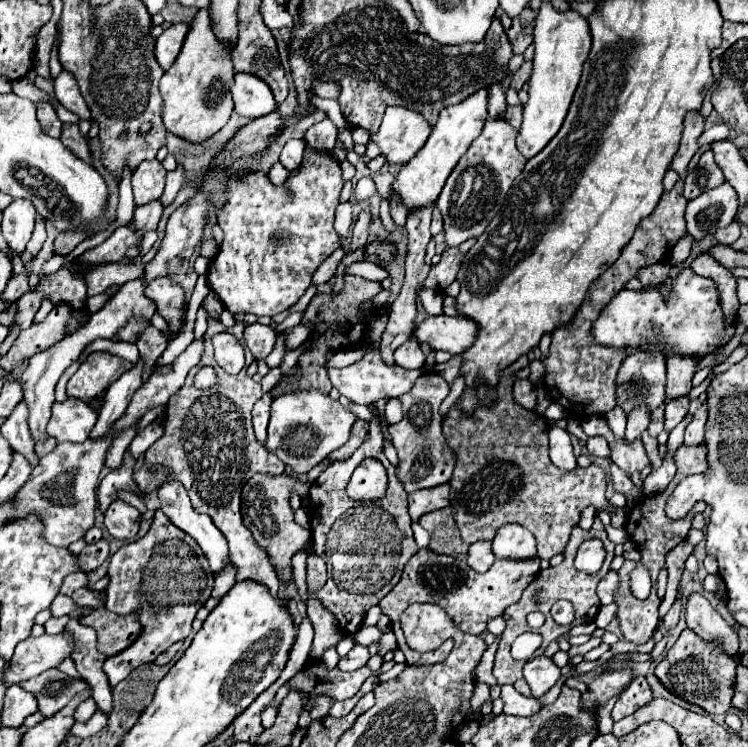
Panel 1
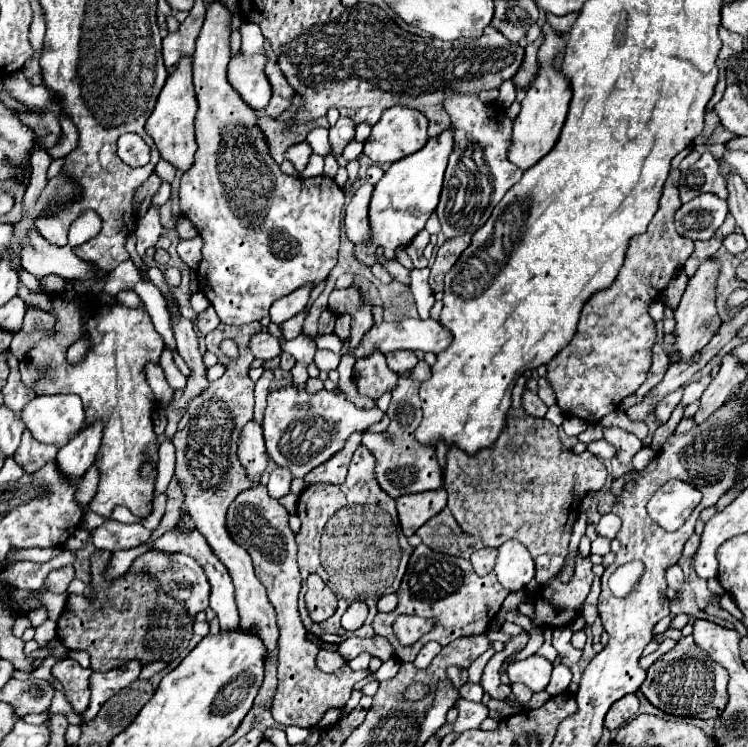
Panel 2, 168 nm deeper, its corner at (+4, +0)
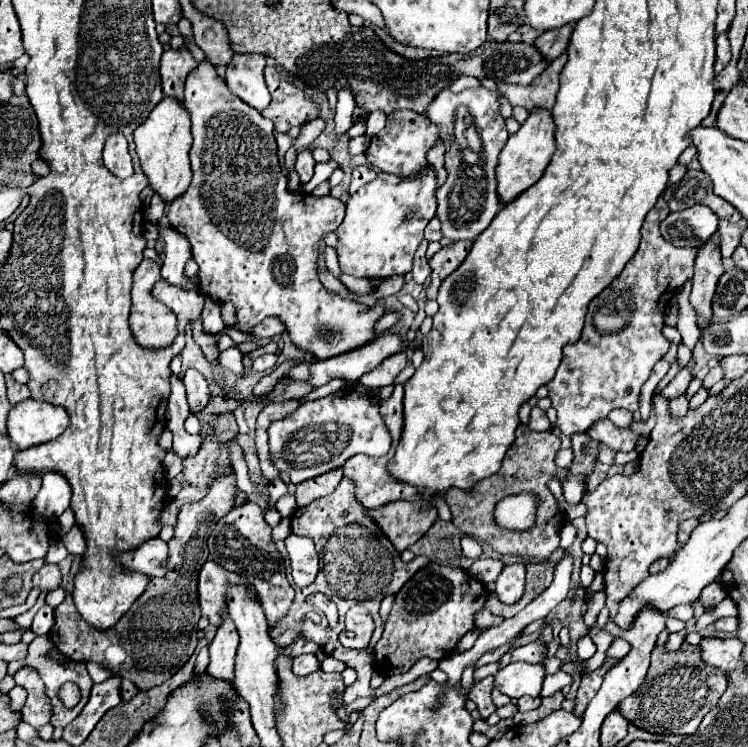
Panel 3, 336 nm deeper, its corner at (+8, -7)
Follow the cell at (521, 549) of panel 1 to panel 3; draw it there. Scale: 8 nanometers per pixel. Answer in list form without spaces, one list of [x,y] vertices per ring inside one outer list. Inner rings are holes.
[[[510,564],[496,580],[496,596],[504,604],[516,604],[524,594],[524,564]]]

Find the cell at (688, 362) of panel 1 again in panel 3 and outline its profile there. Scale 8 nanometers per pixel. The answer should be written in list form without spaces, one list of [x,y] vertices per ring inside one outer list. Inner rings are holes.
[[[708,240],[702,248],[698,248],[696,262],[694,262],[694,278],[692,278],[692,292],[690,304],[694,306],[696,314],[702,318],[712,318],[712,296],[716,292],[718,278],[724,274],[720,248],[716,242]]]

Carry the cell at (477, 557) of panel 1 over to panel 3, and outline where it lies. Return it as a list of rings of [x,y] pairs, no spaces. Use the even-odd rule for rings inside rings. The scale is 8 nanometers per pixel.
[[[476,560],[470,568],[470,574],[484,584],[496,582],[498,574],[502,572],[502,566],[504,566],[504,562],[500,562],[500,560]]]

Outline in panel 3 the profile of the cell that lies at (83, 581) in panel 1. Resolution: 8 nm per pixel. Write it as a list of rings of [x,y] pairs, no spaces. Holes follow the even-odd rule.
[[[44,564],[34,574],[34,586],[38,586],[42,592],[50,592],[62,584],[62,574],[56,564]]]

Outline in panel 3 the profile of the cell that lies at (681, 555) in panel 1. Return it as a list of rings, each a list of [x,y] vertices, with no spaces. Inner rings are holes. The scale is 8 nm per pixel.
[[[688,518],[688,520],[680,522],[680,526],[678,526],[678,546],[686,544],[686,540],[690,538],[690,532],[692,532],[698,524],[700,524],[698,518]]]

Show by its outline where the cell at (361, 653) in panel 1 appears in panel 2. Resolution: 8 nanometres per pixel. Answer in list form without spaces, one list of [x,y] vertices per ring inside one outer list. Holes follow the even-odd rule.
[[[322,649],[318,653],[318,667],[324,671],[324,673],[336,673],[342,665],[346,665],[348,661],[338,653],[338,651],[326,651]]]

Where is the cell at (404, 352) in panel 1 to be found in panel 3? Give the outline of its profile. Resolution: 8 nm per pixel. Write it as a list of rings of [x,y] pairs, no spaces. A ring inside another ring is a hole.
[[[392,354],[386,358],[380,366],[376,366],[372,372],[366,372],[358,382],[366,388],[382,388],[394,382],[394,378],[406,368],[406,354]]]

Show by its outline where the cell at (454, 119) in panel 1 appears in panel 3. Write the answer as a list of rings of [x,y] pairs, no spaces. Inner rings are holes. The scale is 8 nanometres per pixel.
[[[432,168],[426,170],[426,174],[416,176],[412,180],[378,172],[378,176],[372,182],[364,184],[356,194],[350,194],[344,222],[334,232],[338,238],[338,244],[334,250],[338,254],[342,274],[350,274],[356,278],[374,278],[374,280],[384,280],[394,274],[408,274],[412,270],[414,252],[418,244],[424,240],[424,228],[436,214],[434,194],[436,194],[436,178],[434,178]]]

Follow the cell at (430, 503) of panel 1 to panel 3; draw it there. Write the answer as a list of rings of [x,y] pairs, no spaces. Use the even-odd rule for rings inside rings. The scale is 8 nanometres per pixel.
[[[396,500],[386,506],[374,508],[368,514],[374,518],[374,522],[378,522],[390,542],[394,542],[394,548],[398,552],[404,552],[414,542],[418,542],[438,518],[436,508],[426,504],[424,500]]]

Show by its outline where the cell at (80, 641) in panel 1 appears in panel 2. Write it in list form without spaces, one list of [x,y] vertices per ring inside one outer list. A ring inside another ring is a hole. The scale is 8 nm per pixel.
[[[66,657],[52,667],[52,675],[58,677],[68,693],[68,701],[72,703],[76,713],[84,713],[90,703],[90,673],[92,669],[80,667],[78,661]]]

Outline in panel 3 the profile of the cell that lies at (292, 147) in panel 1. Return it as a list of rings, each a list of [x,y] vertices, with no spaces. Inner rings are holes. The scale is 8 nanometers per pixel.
[[[304,150],[304,152],[298,152],[298,160],[296,160],[296,172],[300,174],[300,182],[306,184],[310,182],[312,174],[314,174],[314,158],[310,154],[310,150]]]

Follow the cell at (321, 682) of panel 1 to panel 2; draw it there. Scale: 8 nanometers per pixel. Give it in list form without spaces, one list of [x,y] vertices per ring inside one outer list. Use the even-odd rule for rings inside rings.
[[[264,485],[242,491],[228,509],[226,519],[232,539],[242,545],[252,561],[258,579],[266,585],[268,597],[278,613],[280,627],[280,661],[278,661],[278,689],[272,701],[272,717],[282,725],[314,727],[324,711],[330,707],[342,707],[352,695],[356,683],[366,677],[366,671],[354,671],[348,665],[336,673],[322,673],[316,665],[318,645],[306,641],[306,629],[298,613],[298,591],[300,591],[300,573],[296,565],[296,533],[288,527],[288,511],[280,505],[278,499],[268,495]]]

